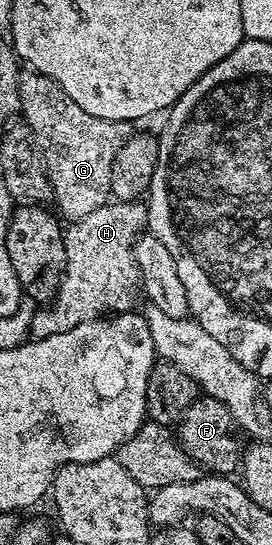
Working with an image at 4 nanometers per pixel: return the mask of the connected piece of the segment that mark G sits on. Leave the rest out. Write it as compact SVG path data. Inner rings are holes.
M23 72L19 79L19 91L22 100L20 113L30 125L30 130L34 132L34 142L38 144L42 162L46 164L46 174L54 192L52 201L53 204L58 204L57 212L63 218L75 219L89 215L102 204L109 202L112 197L112 163L120 147L124 147L126 140L132 136L131 122L100 119L96 115L88 115L84 107L77 105L76 99L69 97L52 78L45 77L42 73Z

